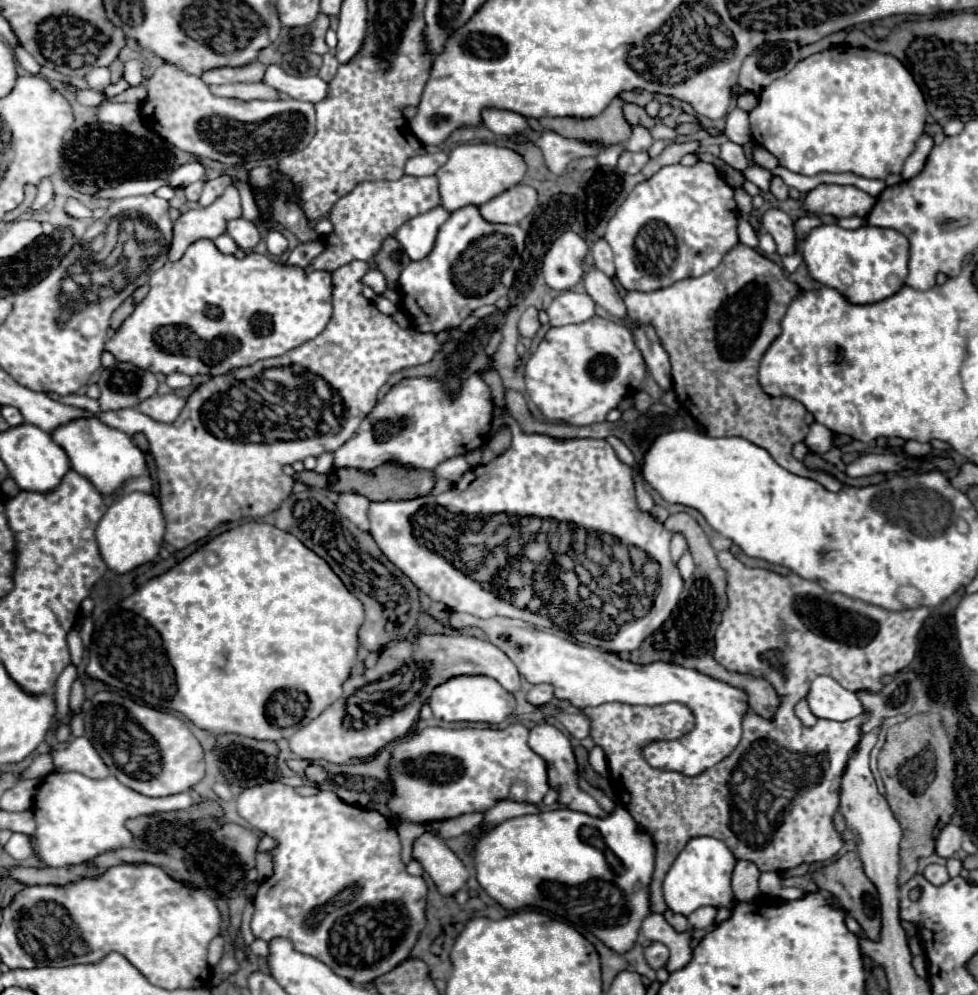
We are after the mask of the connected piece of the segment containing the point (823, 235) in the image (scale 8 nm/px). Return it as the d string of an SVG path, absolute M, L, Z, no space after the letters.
M839 225L815 227L801 243L801 253L809 275L837 289L847 301L855 305L877 303L905 285L907 263L909 263L909 241L895 229L881 229L863 225L859 229L841 229Z

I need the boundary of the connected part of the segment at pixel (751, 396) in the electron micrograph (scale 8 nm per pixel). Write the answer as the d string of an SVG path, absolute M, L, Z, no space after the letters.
M739 243L723 257L717 269L653 293L631 291L623 301L635 325L651 325L655 329L663 349L669 353L673 391L707 429L709 437L743 437L763 447L789 473L809 477L825 485L825 489L839 493L839 481L805 469L791 455L795 441L803 441L809 433L803 421L805 407L789 397L773 399L765 395L757 381L759 361L779 335L779 321L797 293L799 287L783 275L779 265Z

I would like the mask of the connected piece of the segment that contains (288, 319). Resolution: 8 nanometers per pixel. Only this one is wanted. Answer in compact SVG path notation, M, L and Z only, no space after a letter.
M209 239L189 245L179 261L167 261L151 275L149 287L149 295L137 303L135 311L121 323L115 335L107 339L105 351L109 351L115 361L131 363L155 375L225 375L261 359L279 357L317 337L327 327L333 313L333 275L329 271L305 273L303 267L285 265L259 253L237 259L221 253Z

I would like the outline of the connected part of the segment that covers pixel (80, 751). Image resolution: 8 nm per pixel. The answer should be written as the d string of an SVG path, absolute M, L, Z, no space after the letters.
M77 737L71 741L71 749L53 751L51 753L53 763L59 771L79 771L91 779L103 779L109 775L107 765L101 761L99 753L93 749L91 741L87 737Z

